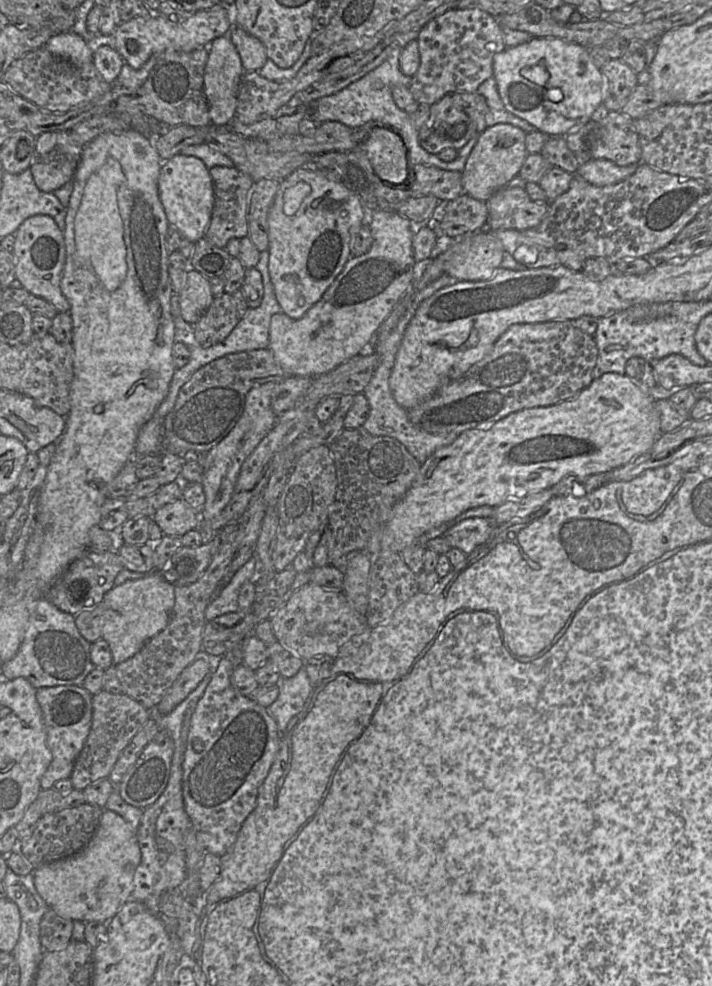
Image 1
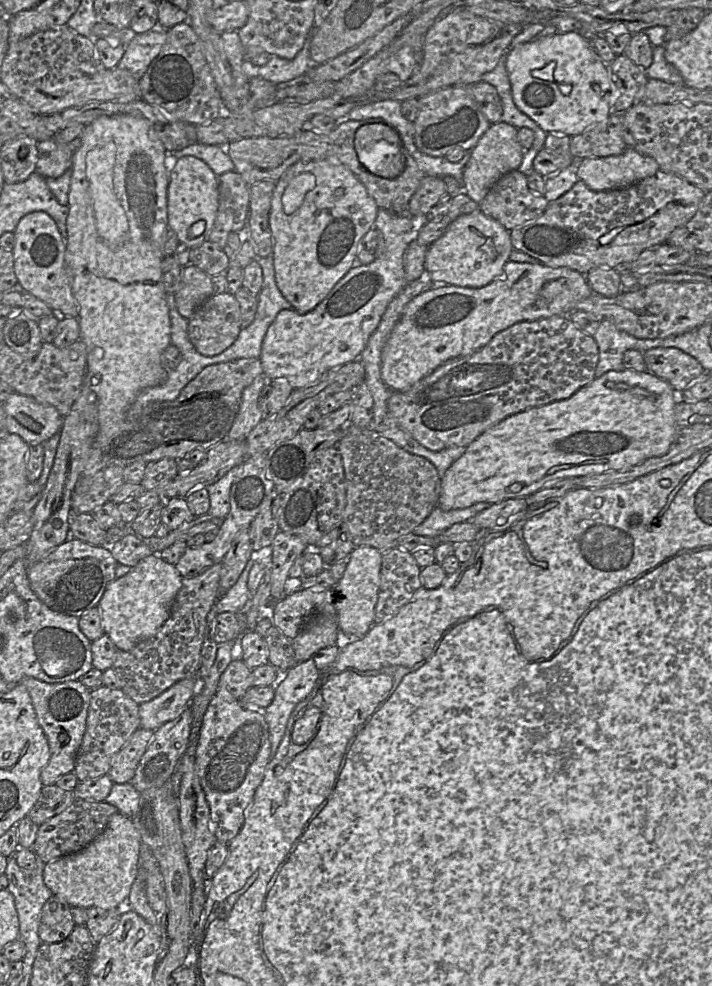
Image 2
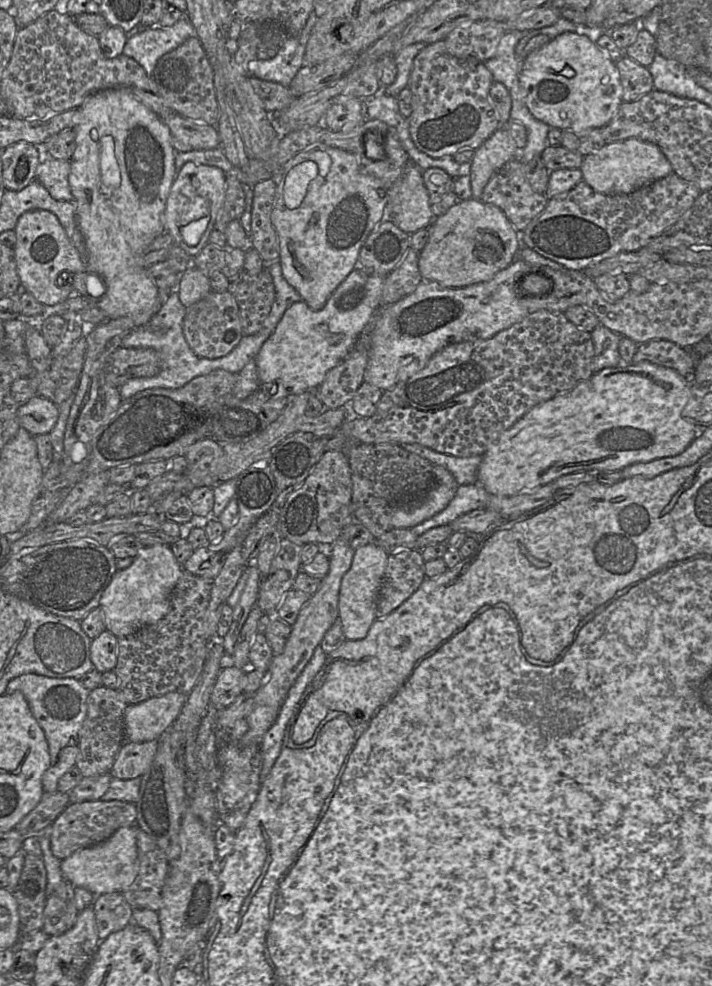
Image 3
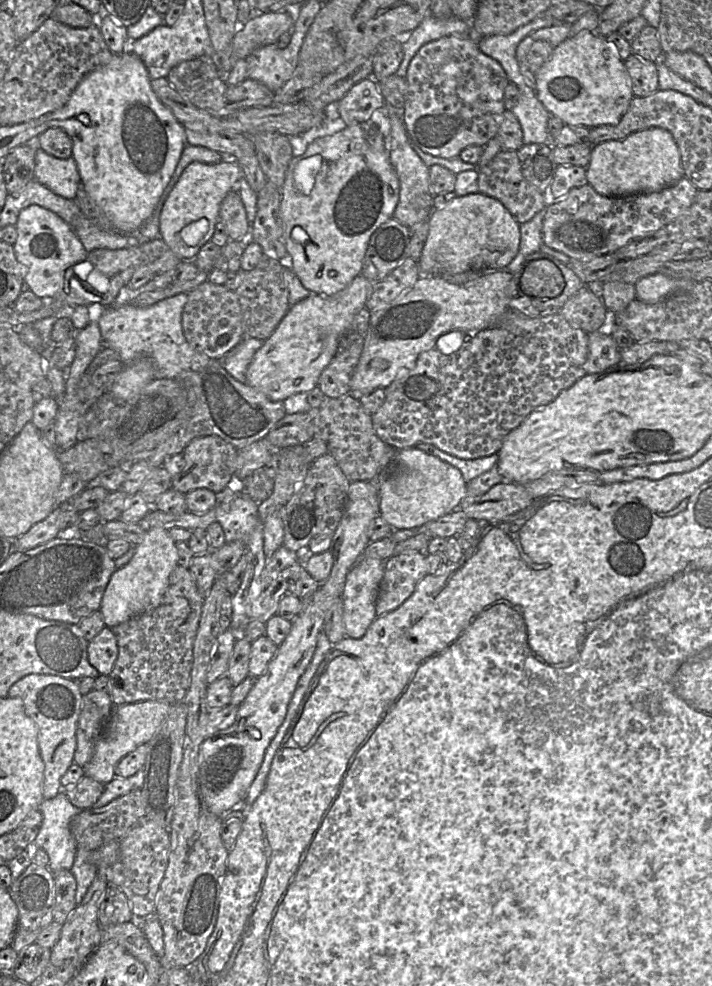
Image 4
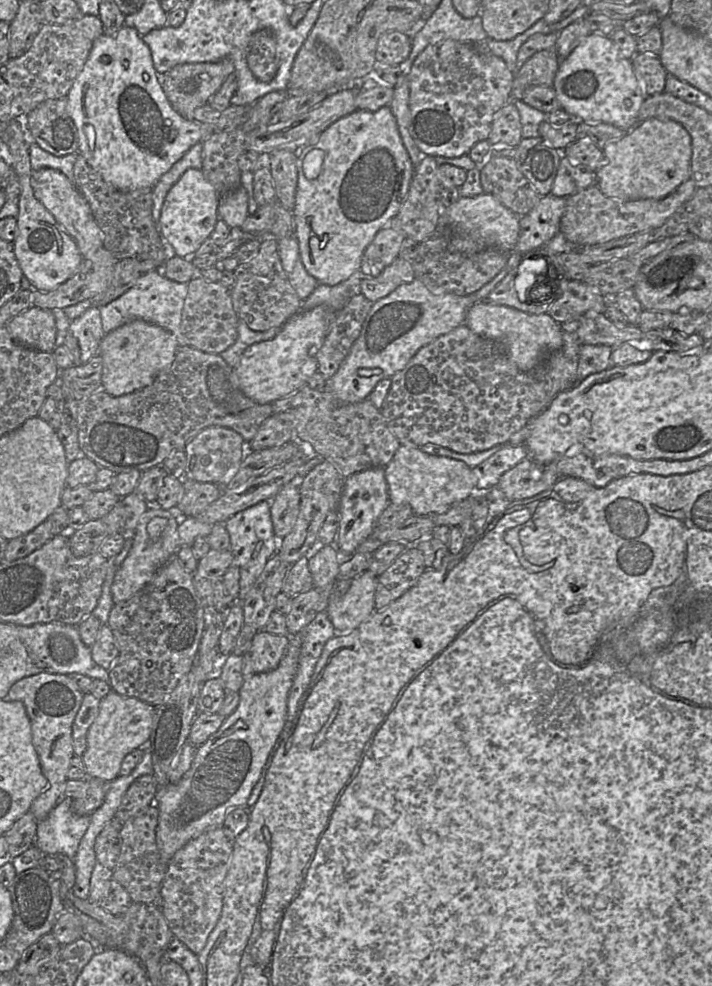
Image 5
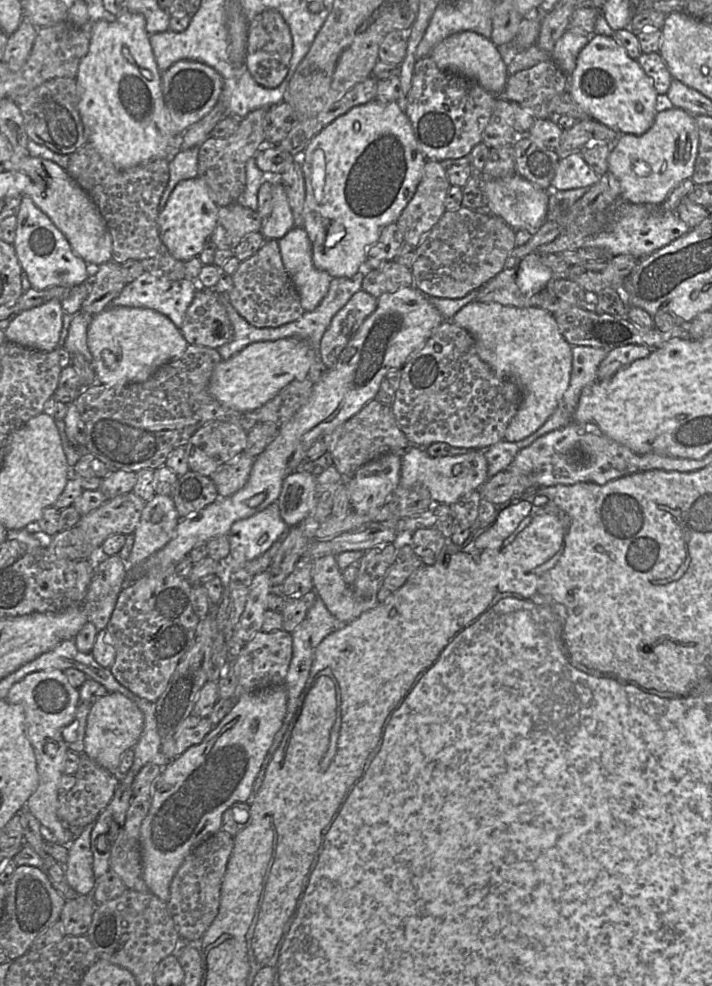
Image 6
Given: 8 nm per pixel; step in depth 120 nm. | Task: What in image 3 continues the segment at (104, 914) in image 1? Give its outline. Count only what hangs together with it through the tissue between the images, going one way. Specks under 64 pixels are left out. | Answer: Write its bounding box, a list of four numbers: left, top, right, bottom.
[60,826,137,896]

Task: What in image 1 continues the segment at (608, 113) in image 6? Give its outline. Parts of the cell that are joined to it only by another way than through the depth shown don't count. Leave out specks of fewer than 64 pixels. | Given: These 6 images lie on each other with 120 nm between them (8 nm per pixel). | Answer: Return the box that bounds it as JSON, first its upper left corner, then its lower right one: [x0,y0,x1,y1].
[493,38,602,137]

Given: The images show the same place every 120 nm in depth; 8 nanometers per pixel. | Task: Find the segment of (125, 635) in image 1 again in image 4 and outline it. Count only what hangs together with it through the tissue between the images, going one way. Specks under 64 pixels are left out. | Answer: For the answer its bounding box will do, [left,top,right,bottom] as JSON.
[100,527,177,628]

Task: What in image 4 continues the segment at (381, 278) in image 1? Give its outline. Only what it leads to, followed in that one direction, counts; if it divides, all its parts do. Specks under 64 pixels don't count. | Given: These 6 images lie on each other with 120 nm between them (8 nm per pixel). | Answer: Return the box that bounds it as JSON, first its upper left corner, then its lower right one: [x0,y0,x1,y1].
[246,276,373,401]

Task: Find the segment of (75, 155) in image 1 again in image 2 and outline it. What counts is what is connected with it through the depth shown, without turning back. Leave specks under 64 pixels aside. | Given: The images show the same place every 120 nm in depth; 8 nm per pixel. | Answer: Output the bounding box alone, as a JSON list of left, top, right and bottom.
[36,138,72,178]

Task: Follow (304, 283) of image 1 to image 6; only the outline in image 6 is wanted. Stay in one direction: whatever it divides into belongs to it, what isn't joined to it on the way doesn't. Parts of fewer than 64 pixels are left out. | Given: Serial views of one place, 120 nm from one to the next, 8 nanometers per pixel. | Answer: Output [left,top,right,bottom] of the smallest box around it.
[301,100,427,278]

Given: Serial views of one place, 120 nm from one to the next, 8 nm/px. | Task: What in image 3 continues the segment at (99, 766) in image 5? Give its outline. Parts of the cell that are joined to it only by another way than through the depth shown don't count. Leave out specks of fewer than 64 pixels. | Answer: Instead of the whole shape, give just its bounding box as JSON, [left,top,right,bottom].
[124,692,186,741]

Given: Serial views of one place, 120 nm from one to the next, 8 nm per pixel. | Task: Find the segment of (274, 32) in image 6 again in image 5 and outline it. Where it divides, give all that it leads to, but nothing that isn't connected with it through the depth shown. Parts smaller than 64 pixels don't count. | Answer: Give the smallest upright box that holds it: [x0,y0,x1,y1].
[247,29,279,82]

